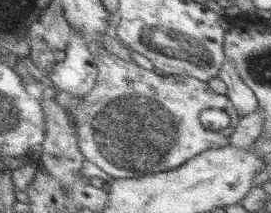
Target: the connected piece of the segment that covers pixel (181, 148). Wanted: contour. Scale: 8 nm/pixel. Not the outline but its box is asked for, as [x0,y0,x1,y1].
[53,44,239,184]

